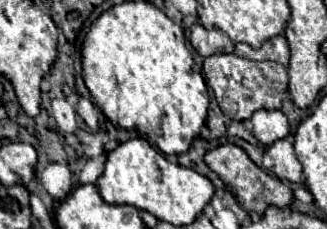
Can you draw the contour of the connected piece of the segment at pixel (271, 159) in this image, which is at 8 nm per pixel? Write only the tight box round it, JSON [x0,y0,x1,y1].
[264,139,302,183]

